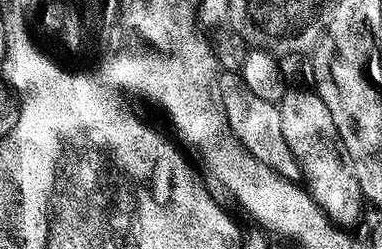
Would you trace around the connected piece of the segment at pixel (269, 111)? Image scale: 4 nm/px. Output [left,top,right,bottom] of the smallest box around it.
[218,72,303,182]

